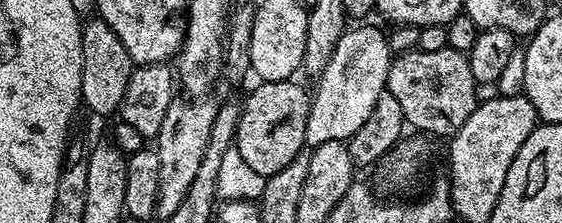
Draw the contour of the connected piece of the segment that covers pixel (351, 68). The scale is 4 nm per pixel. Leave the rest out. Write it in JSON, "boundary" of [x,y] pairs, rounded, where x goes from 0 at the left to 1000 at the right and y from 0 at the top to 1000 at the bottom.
{"boundary":[[[641,108],[637,126],[617,130],[612,152],[603,170],[601,197],[596,206],[596,233],[593,251],[587,260],[587,278],[582,287],[580,305],[575,323],[566,341],[564,368],[566,386],[557,408],[553,435],[553,493],[548,507],[546,529],[546,565],[544,565],[544,637],[543,650],[546,659],[559,659],[566,646],[580,641],[585,628],[601,628],[601,632],[617,632],[621,619],[626,619],[630,592],[637,592],[639,574],[644,574],[644,561],[651,547],[653,525],[658,520],[660,489],[665,484],[665,471],[673,457],[673,435],[678,430],[683,399],[689,399],[690,350],[692,350],[692,305],[698,296],[698,269],[701,256],[701,233],[692,215],[692,188],[689,148],[685,139],[678,139],[676,130],[665,117],[648,117],[655,108]]]}

